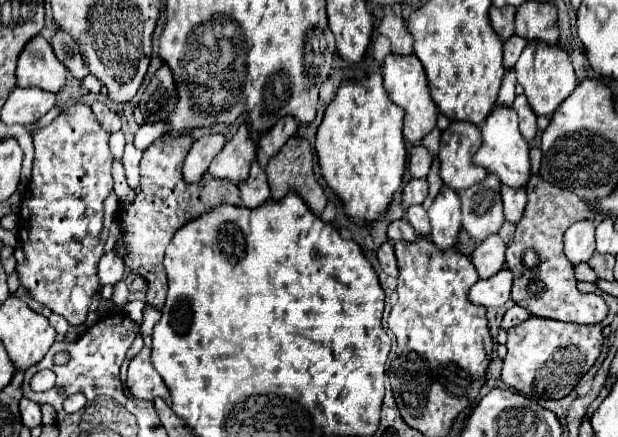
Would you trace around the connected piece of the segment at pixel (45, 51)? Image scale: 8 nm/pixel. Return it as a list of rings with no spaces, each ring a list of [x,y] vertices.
[[[39,34],[19,56],[17,86],[41,88],[47,92],[61,92],[67,80],[67,68],[55,58],[51,44]]]

